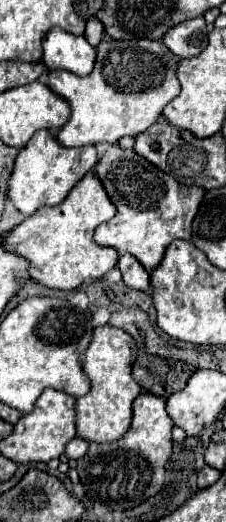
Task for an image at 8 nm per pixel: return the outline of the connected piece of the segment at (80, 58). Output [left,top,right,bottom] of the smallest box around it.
[43,28,95,76]

